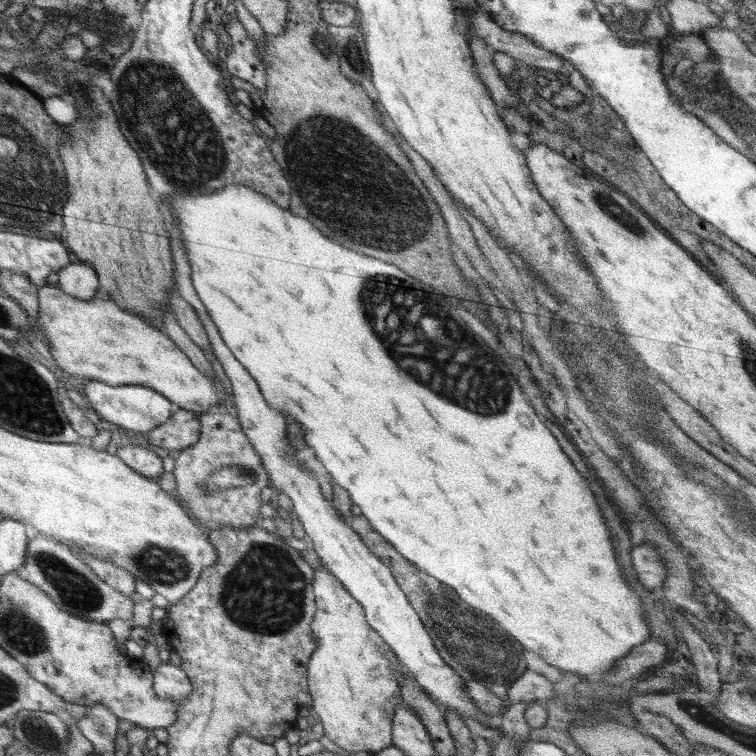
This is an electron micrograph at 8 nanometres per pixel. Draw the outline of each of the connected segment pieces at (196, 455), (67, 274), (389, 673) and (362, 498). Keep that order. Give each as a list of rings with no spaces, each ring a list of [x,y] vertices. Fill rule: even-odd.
[[[232,411],[226,414],[204,414],[199,417],[199,422],[201,431],[195,444],[173,453],[175,496],[196,523],[205,527],[207,531],[221,527],[245,528],[257,524],[261,519],[260,506],[264,504],[261,500],[261,491],[270,486],[261,456],[254,450]]]
[[[70,263],[57,272],[59,289],[76,298],[90,300],[95,298],[99,286],[96,271],[87,263]]]
[[[323,564],[313,572],[313,593],[317,611],[310,624],[317,647],[308,664],[308,692],[312,697],[312,713],[322,722],[324,734],[348,752],[375,754],[391,745],[391,728],[397,706],[403,702],[400,681],[401,664],[395,652],[369,625],[362,605]]]
[[[230,185],[230,186],[227,186],[227,187],[226,187],[226,188],[224,188],[224,190],[216,190],[216,192],[210,192],[210,194],[202,194],[202,193],[196,193],[196,196],[174,196],[174,198],[170,198],[170,206],[169,206],[169,208],[171,208],[171,212],[175,212],[175,216],[177,216],[177,226],[179,226],[179,231],[180,231],[180,234],[181,234],[181,237],[182,237],[182,242],[183,242],[183,245],[184,245],[184,248],[185,248],[185,253],[186,253],[186,254],[187,254],[187,257],[188,257],[188,262],[189,262],[189,263],[190,263],[190,270],[191,270],[191,283],[192,283],[192,284],[193,284],[193,287],[194,287],[194,290],[195,290],[195,291],[196,291],[196,292],[197,292],[197,295],[198,295],[198,296],[199,296],[199,299],[200,299],[200,300],[201,300],[201,301],[202,301],[202,304],[204,304],[204,306],[205,306],[205,307],[206,307],[206,310],[207,310],[207,311],[208,311],[208,314],[209,314],[209,317],[210,317],[210,318],[211,318],[211,319],[212,319],[212,320],[213,320],[213,323],[214,323],[214,324],[215,324],[215,325],[216,325],[216,326],[217,326],[217,329],[218,329],[218,332],[219,332],[219,333],[220,333],[220,336],[221,336],[221,337],[222,337],[222,340],[223,340],[223,341],[224,341],[224,342],[225,342],[225,344],[226,344],[226,347],[228,347],[228,349],[229,349],[229,350],[230,350],[230,352],[232,352],[232,355],[234,355],[234,357],[235,357],[235,358],[236,358],[236,359],[237,359],[237,360],[238,360],[238,362],[240,362],[240,365],[242,365],[242,366],[244,366],[244,369],[246,369],[246,370],[248,370],[248,373],[249,373],[249,374],[250,374],[250,375],[251,375],[251,376],[252,376],[252,378],[254,378],[254,381],[256,381],[256,383],[257,383],[257,384],[258,384],[258,387],[259,387],[259,388],[260,388],[260,393],[262,393],[262,395],[263,395],[263,396],[264,396],[264,398],[265,398],[265,401],[266,401],[266,402],[267,402],[267,405],[268,405],[268,407],[270,407],[270,409],[273,409],[273,410],[276,410],[276,411],[280,411],[280,413],[282,413],[282,414],[284,414],[284,415],[286,415],[286,418],[289,418],[289,419],[294,419],[294,421],[296,421],[296,423],[300,423],[300,427],[302,427],[302,431],[303,431],[303,439],[304,439],[304,442],[305,442],[305,443],[306,443],[306,444],[307,444],[307,446],[310,446],[310,448],[312,448],[312,450],[314,450],[314,454],[315,454],[315,455],[316,455],[316,458],[317,458],[317,459],[318,459],[318,460],[319,460],[319,461],[320,461],[320,462],[321,462],[321,463],[322,463],[322,466],[324,466],[324,468],[326,468],[326,470],[327,470],[327,471],[328,471],[328,474],[330,474],[330,476],[331,476],[331,477],[332,477],[332,479],[331,479],[331,480],[332,480],[332,481],[334,481],[334,483],[336,483],[336,485],[338,485],[338,486],[340,486],[340,487],[342,487],[342,488],[344,488],[344,490],[346,490],[346,491],[348,491],[348,495],[350,495],[350,500],[351,500],[351,502],[352,502],[352,503],[353,503],[353,504],[356,504],[356,506],[358,506],[358,508],[360,508],[360,510],[361,510],[361,514],[362,514],[362,515],[364,515],[364,516],[365,516],[365,517],[366,517],[366,518],[367,518],[367,519],[368,519],[368,522],[369,522],[369,523],[370,523],[370,524],[371,524],[371,527],[372,527],[372,528],[373,528],[373,529],[374,529],[374,530],[376,530],[376,531],[377,531],[377,532],[378,532],[378,533],[380,533],[380,534],[381,534],[381,535],[382,535],[382,536],[383,536],[383,537],[384,537],[384,538],[385,538],[385,539],[386,539],[386,540],[387,540],[387,541],[388,541],[388,542],[389,542],[389,543],[390,543],[390,544],[391,544],[391,545],[392,545],[392,546],[393,546],[393,547],[394,547],[394,548],[395,548],[395,549],[396,549],[396,550],[397,550],[397,551],[398,551],[398,552],[399,552],[399,553],[400,553],[400,554],[401,554],[401,555],[402,555],[402,556],[403,556],[403,557],[404,557],[404,558],[406,558],[406,560],[409,560],[409,561],[410,561],[410,562],[411,562],[411,563],[413,563],[413,565],[414,565],[414,566],[416,566],[416,568],[417,568],[417,569],[418,569],[418,570],[421,570],[421,571],[422,571],[422,572],[425,572],[425,573],[426,573],[426,574],[429,574],[429,575],[430,575],[430,576],[433,576],[433,577],[434,577],[434,578],[438,578],[438,580],[442,580],[442,582],[446,582],[446,584],[448,584],[448,586],[452,586],[452,588],[453,588],[453,589],[454,589],[454,590],[455,590],[455,591],[456,591],[456,592],[458,592],[458,596],[460,596],[460,598],[462,598],[462,600],[463,600],[463,601],[464,601],[464,602],[466,602],[466,604],[470,604],[470,606],[474,606],[474,608],[480,608],[480,610],[484,610],[484,612],[486,612],[486,614],[488,614],[488,616],[492,616],[492,618],[494,618],[494,622],[498,622],[498,624],[500,624],[500,626],[502,626],[502,628],[504,628],[504,631],[505,631],[505,632],[508,632],[508,634],[510,634],[510,636],[511,636],[511,637],[514,637],[514,638],[515,638],[515,639],[516,639],[516,640],[517,640],[517,641],[518,641],[518,642],[519,642],[519,644],[520,644],[520,645],[522,645],[522,646],[523,646],[523,647],[524,647],[524,648],[525,648],[525,650],[526,650],[526,651],[530,651],[530,652],[535,652],[535,653],[536,653],[536,654],[538,654],[538,656],[541,656],[541,657],[542,657],[542,658],[543,658],[543,659],[544,659],[544,660],[545,660],[545,661],[546,661],[546,662],[547,662],[547,663],[548,663],[548,664],[549,664],[549,665],[550,665],[550,666],[554,666],[554,667],[556,667],[556,668],[558,668],[558,669],[559,669],[559,670],[560,670],[560,671],[562,671],[562,672],[572,672],[572,673],[574,673],[574,674],[577,674],[577,675],[578,675],[578,676],[580,676],[580,677],[582,677],[582,679],[583,679],[583,681],[593,681],[593,680],[595,680],[595,679],[597,679],[597,678],[601,678],[601,677],[603,677],[603,675],[604,675],[604,672],[608,672],[608,671],[609,671],[609,670],[610,670],[610,668],[612,668],[612,667],[613,667],[613,666],[614,666],[614,663],[615,663],[615,662],[616,662],[616,661],[617,661],[617,660],[618,660],[618,659],[619,659],[619,658],[622,658],[622,657],[623,657],[623,656],[626,656],[626,654],[628,654],[628,652],[630,652],[630,650],[632,650],[632,648],[634,648],[634,647],[635,647],[635,646],[638,646],[638,645],[639,645],[639,644],[642,644],[642,643],[643,643],[643,642],[646,642],[646,641],[648,641],[648,640],[650,640],[650,638],[652,638],[652,636],[654,636],[654,632],[652,632],[652,630],[654,630],[654,628],[652,628],[652,626],[646,626],[646,624],[652,624],[652,620],[653,620],[653,619],[654,619],[654,618],[653,618],[653,617],[652,617],[652,615],[651,615],[651,614],[647,614],[647,612],[642,612],[642,611],[643,611],[643,610],[646,610],[646,606],[649,606],[649,603],[648,603],[648,602],[646,602],[646,601],[645,601],[645,599],[644,599],[644,597],[641,597],[641,598],[640,598],[640,596],[638,596],[638,595],[636,595],[636,593],[635,593],[635,592],[634,592],[634,591],[633,591],[633,590],[632,590],[632,589],[630,589],[630,588],[631,588],[631,587],[630,587],[630,586],[629,586],[629,585],[628,585],[628,583],[626,583],[626,580],[625,580],[625,579],[624,579],[624,576],[623,576],[623,575],[622,575],[622,571],[620,571],[620,567],[618,567],[618,562],[617,562],[617,561],[616,561],[616,555],[615,555],[615,553],[614,553],[614,549],[613,549],[613,546],[612,546],[612,543],[611,543],[611,539],[610,539],[610,531],[609,531],[609,529],[608,529],[608,526],[607,526],[607,525],[606,525],[606,523],[605,523],[605,519],[604,519],[604,518],[603,518],[603,516],[602,516],[602,513],[601,513],[601,511],[600,511],[600,507],[598,507],[598,505],[597,505],[597,503],[596,503],[596,498],[595,498],[595,495],[594,495],[594,494],[593,494],[593,493],[592,493],[592,490],[590,490],[590,488],[588,488],[588,482],[586,482],[586,480],[584,480],[584,478],[582,478],[582,476],[580,476],[580,474],[578,474],[578,472],[576,472],[576,468],[574,468],[574,466],[572,466],[572,462],[570,462],[570,460],[568,460],[568,456],[566,456],[566,454],[564,454],[564,452],[562,452],[562,450],[560,450],[560,446],[558,446],[558,442],[556,442],[556,438],[554,438],[554,436],[552,436],[552,434],[550,434],[550,430],[548,430],[548,428],[546,428],[546,426],[544,426],[544,424],[542,424],[542,422],[538,422],[538,418],[536,418],[536,416],[537,416],[537,415],[536,415],[536,414],[535,414],[535,410],[534,410],[534,409],[533,409],[533,408],[532,408],[532,405],[531,405],[531,403],[530,403],[530,402],[529,402],[529,400],[528,400],[528,399],[527,399],[527,398],[526,398],[526,400],[524,400],[524,398],[522,398],[522,391],[523,391],[523,390],[522,390],[522,388],[521,388],[521,387],[520,387],[520,386],[519,386],[519,384],[518,384],[518,381],[517,381],[517,379],[516,379],[516,378],[515,378],[515,377],[514,377],[514,375],[513,375],[513,374],[512,374],[512,373],[511,373],[511,369],[512,369],[512,368],[513,368],[513,369],[514,369],[514,368],[518,368],[518,367],[513,367],[513,365],[512,365],[512,364],[513,364],[513,363],[514,363],[514,362],[515,362],[515,363],[516,363],[516,364],[517,364],[517,365],[519,365],[519,366],[520,366],[520,365],[522,365],[522,364],[523,364],[523,362],[521,362],[521,360],[522,360],[522,359],[519,359],[519,358],[515,358],[515,357],[514,357],[514,359],[513,359],[513,357],[511,357],[511,356],[510,356],[510,354],[509,354],[509,353],[506,353],[506,352],[505,352],[505,353],[503,353],[503,354],[501,354],[501,355],[500,355],[500,354],[499,354],[499,355],[498,355],[498,354],[496,354],[496,355],[491,355],[491,357],[490,357],[490,346],[486,346],[486,344],[484,344],[484,342],[482,342],[482,338],[480,338],[480,336],[478,336],[478,334],[476,334],[476,332],[474,332],[474,330],[470,330],[470,328],[468,328],[468,326],[466,326],[466,324],[464,324],[464,322],[462,322],[462,320],[460,320],[460,318],[458,318],[458,316],[451,316],[451,315],[450,315],[450,312],[452,312],[452,314],[457,314],[457,313],[455,313],[455,312],[454,312],[454,309],[455,309],[455,308],[454,308],[454,307],[452,307],[452,306],[451,306],[451,302],[450,302],[450,300],[449,300],[449,297],[447,297],[447,296],[446,296],[446,295],[445,295],[445,294],[444,294],[444,293],[442,293],[442,292],[440,292],[440,291],[439,291],[439,290],[438,290],[438,289],[437,289],[437,288],[436,288],[436,287],[431,287],[431,286],[430,286],[430,285],[428,285],[428,284],[427,284],[427,283],[425,283],[425,282],[424,282],[424,281],[421,281],[421,280],[418,280],[418,279],[416,279],[416,280],[412,280],[412,278],[410,278],[410,275],[409,275],[409,274],[404,274],[404,272],[402,272],[402,270],[400,270],[400,268],[396,268],[396,266],[392,266],[392,264],[388,264],[388,262],[382,262],[382,260],[376,260],[376,258],[370,258],[370,256],[362,256],[362,254],[358,254],[358,252],[352,252],[352,250],[348,250],[348,248],[344,248],[344,246],[340,246],[340,244],[336,244],[336,242],[332,242],[332,240],[330,240],[330,238],[326,238],[326,236],[322,236],[322,234],[320,234],[320,232],[318,232],[318,230],[316,230],[316,228],[314,228],[314,226],[312,226],[312,224],[310,224],[310,222],[308,222],[308,220],[304,220],[304,218],[300,218],[300,216],[294,216],[294,214],[290,214],[290,212],[288,212],[288,210],[280,210],[280,206],[278,206],[278,205],[277,205],[277,204],[276,204],[276,203],[275,203],[275,202],[274,202],[274,201],[273,201],[273,200],[270,200],[270,198],[266,198],[266,196],[264,196],[264,194],[260,194],[260,193],[259,193],[259,192],[258,192],[258,191],[255,191],[255,190],[252,190],[252,189],[251,189],[251,188],[250,188],[250,187],[247,187],[247,186],[246,186],[246,185]],[[396,294],[405,294],[405,298],[404,298],[404,305],[405,305],[405,306],[407,306],[407,307],[410,307],[410,306],[412,306],[412,305],[413,305],[413,304],[414,304],[414,302],[415,302],[415,300],[416,300],[416,304],[417,304],[417,305],[414,305],[414,306],[412,306],[412,307],[411,307],[411,308],[410,308],[410,309],[409,309],[409,312],[408,312],[408,314],[407,314],[407,316],[406,316],[406,317],[405,317],[405,319],[406,319],[406,320],[405,320],[405,321],[404,321],[404,322],[405,322],[405,323],[404,323],[404,326],[403,326],[403,327],[404,327],[404,329],[403,329],[403,330],[404,330],[404,331],[402,331],[402,332],[401,332],[401,337],[400,337],[400,338],[399,338],[399,343],[400,343],[400,346],[398,346],[398,344],[392,344],[392,346],[386,346],[386,342],[382,342],[382,340],[386,340],[386,338],[382,338],[382,336],[386,336],[386,332],[384,332],[384,330],[386,330],[386,326],[387,326],[387,327],[388,327],[388,328],[390,328],[390,329],[391,329],[391,330],[397,330],[397,329],[399,329],[399,327],[400,327],[400,325],[401,325],[401,319],[400,319],[400,316],[399,316],[399,315],[398,315],[398,314],[397,314],[397,312],[392,312],[392,310],[396,310],[396,306],[400,306],[400,302],[396,302]],[[424,334],[425,334],[425,336],[426,336],[426,337],[427,337],[427,338],[428,338],[428,339],[434,339],[434,341],[435,341],[435,342],[436,342],[436,343],[437,343],[437,344],[434,344],[434,346],[432,346],[432,350],[430,350],[430,352],[428,352],[428,356],[426,356],[426,358],[424,358],[424,346],[416,346],[416,338],[418,338],[418,339],[419,339],[419,340],[420,340],[420,341],[424,341],[424,340],[426,340],[426,337],[425,337],[425,336],[424,336]],[[402,346],[404,346],[404,354],[408,354],[408,362],[412,362],[412,366],[410,366],[410,370],[408,370],[408,372],[406,372],[406,370],[404,370],[404,366],[402,366]],[[472,362],[478,362],[478,366],[477,366],[477,365],[476,365],[476,363],[475,363],[475,374],[474,374],[474,379],[475,379],[475,382],[472,382],[472,384],[466,384],[466,386],[464,386],[464,388],[460,388],[460,386],[458,386],[458,382],[460,382],[460,380],[462,380],[462,378],[460,378],[460,376],[462,376],[462,374],[460,374],[460,370],[462,370],[462,368],[464,368],[464,366],[470,366],[470,364],[472,364]]]

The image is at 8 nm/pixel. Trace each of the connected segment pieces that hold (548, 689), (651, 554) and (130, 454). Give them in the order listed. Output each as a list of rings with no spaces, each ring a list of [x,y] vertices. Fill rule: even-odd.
[[[527,669],[508,687],[508,700],[512,705],[541,698],[550,700],[557,694],[553,686],[554,684],[542,674]]]
[[[642,543],[634,546],[630,554],[632,570],[640,584],[648,590],[659,588],[666,576],[665,560],[651,544]]]
[[[128,441],[121,448],[118,448],[117,455],[134,472],[152,478],[156,482],[163,473],[163,458],[145,447],[140,447]]]

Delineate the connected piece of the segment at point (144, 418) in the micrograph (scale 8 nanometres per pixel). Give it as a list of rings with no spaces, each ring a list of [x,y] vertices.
[[[92,380],[84,386],[84,398],[87,406],[91,406],[100,418],[112,423],[114,429],[148,432],[155,430],[172,416],[172,401],[146,386],[109,386],[104,382]]]

